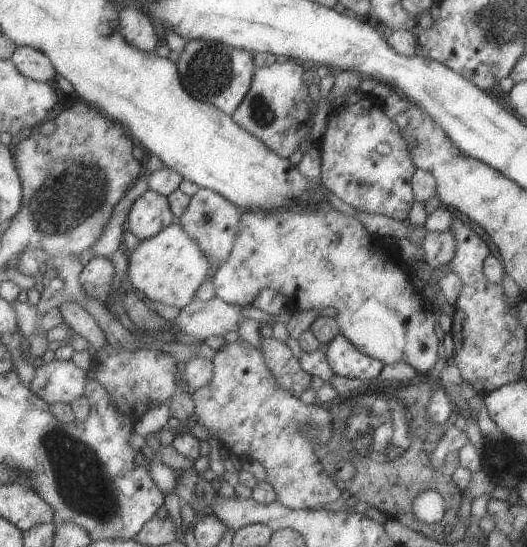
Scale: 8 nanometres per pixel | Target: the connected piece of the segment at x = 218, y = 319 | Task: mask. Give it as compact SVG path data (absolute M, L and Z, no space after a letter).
M217 297L209 301L196 299L177 316L176 326L185 335L204 339L235 331L248 317L263 315L249 307L230 305Z

